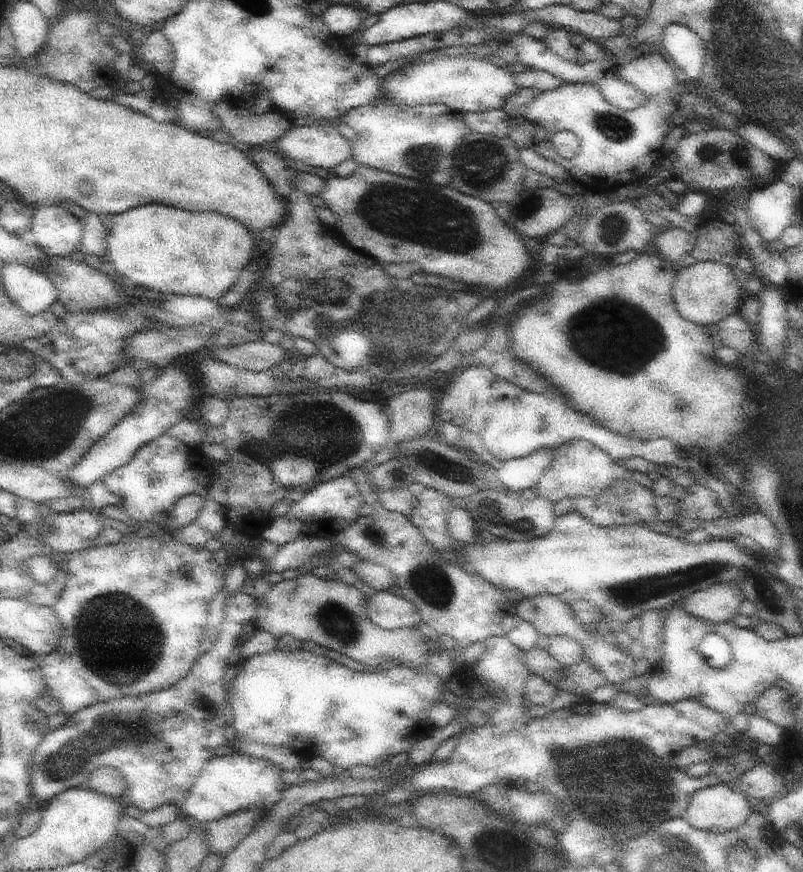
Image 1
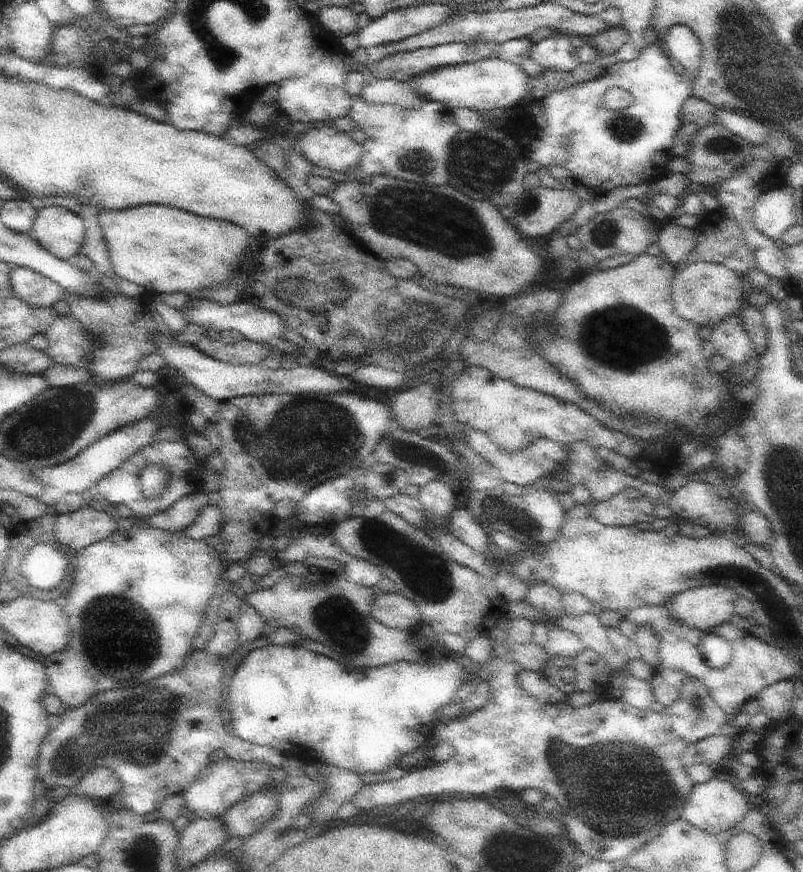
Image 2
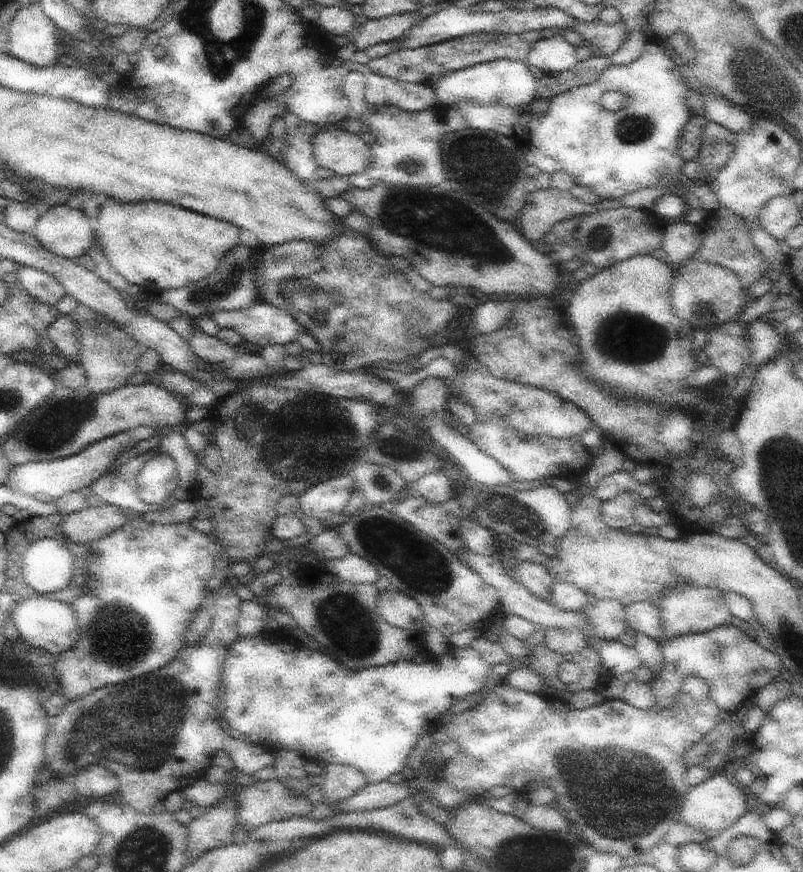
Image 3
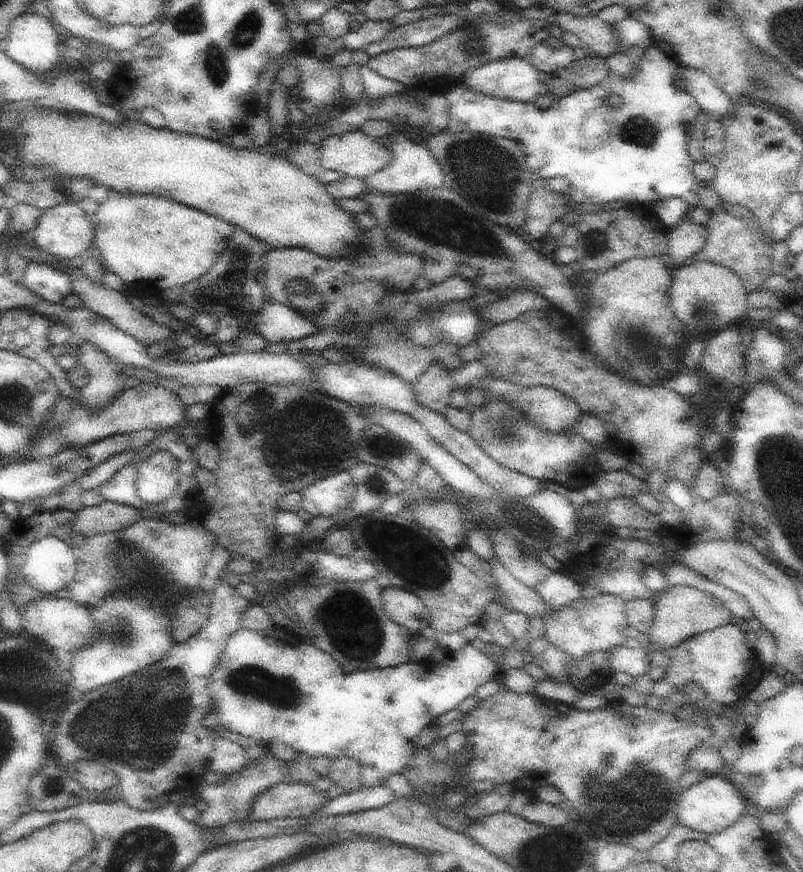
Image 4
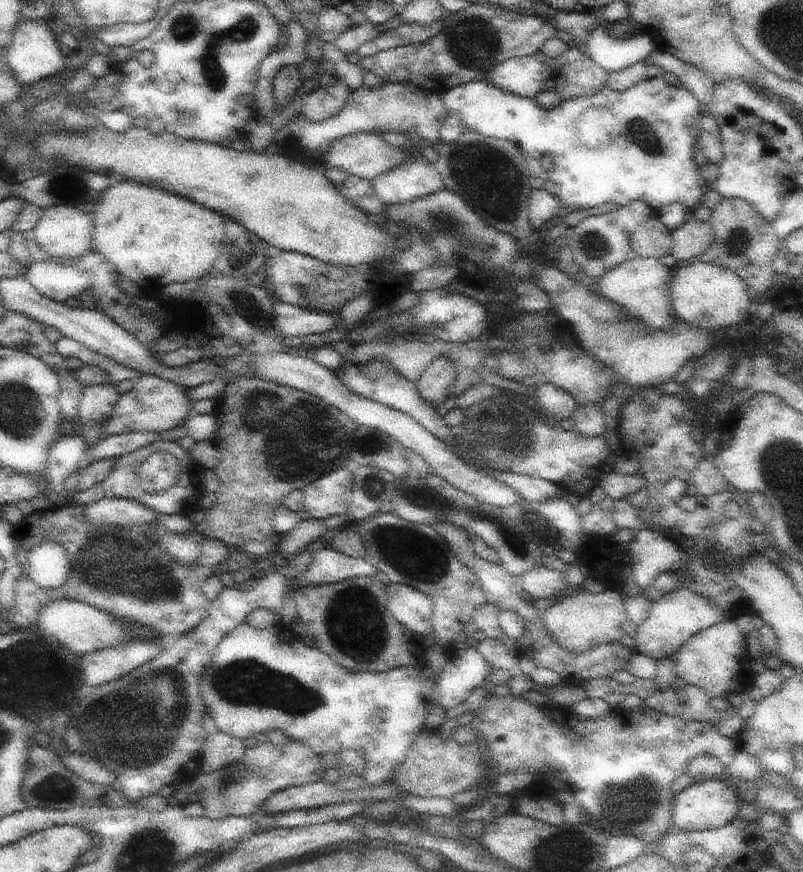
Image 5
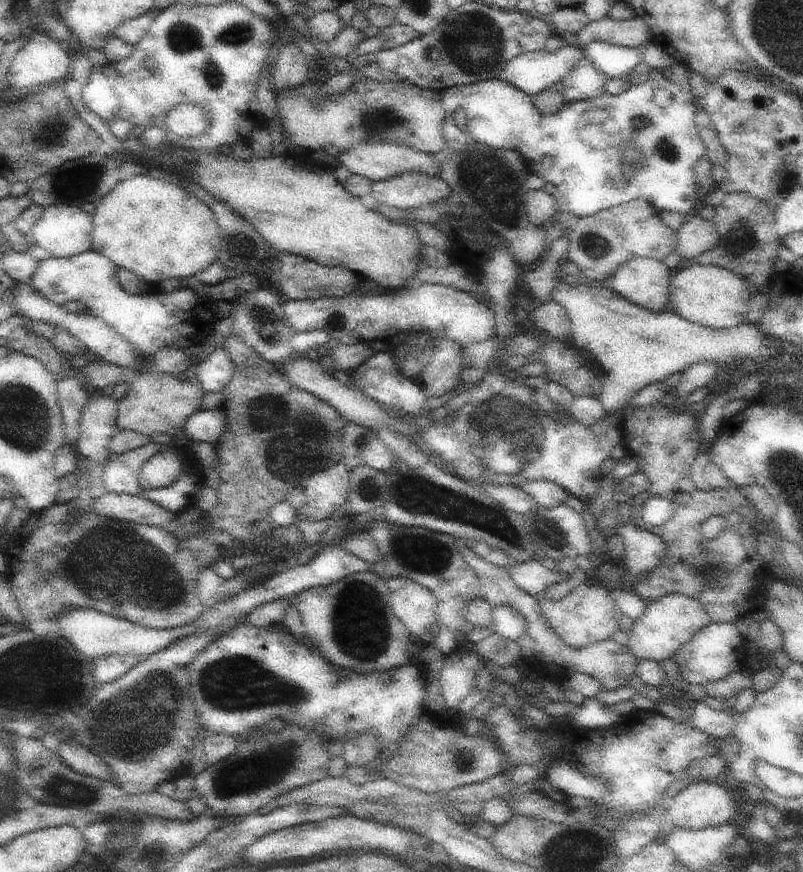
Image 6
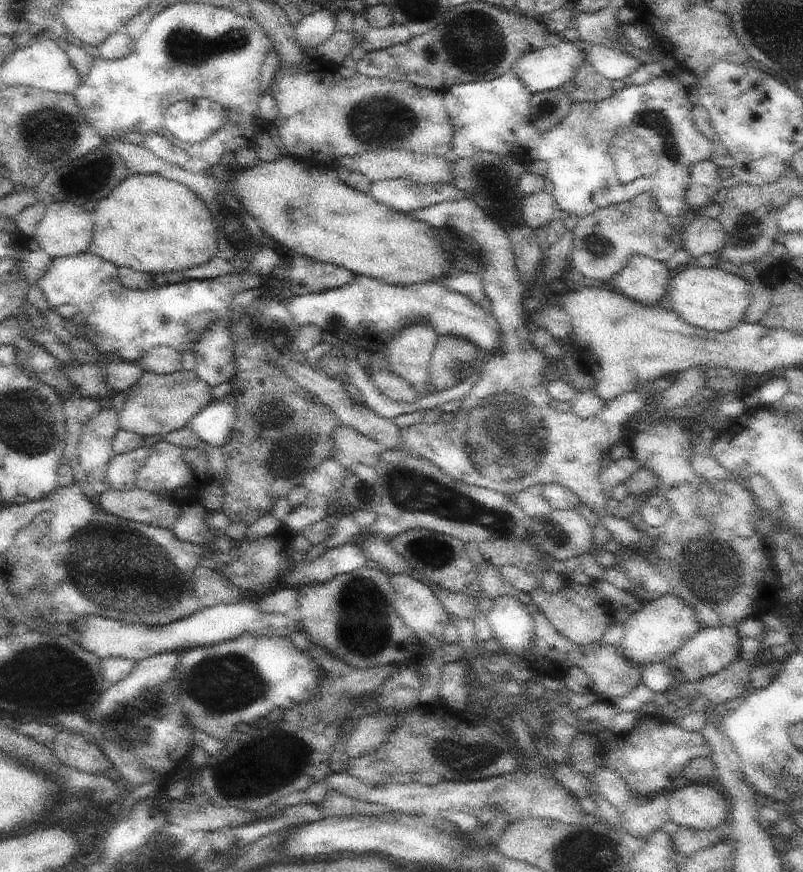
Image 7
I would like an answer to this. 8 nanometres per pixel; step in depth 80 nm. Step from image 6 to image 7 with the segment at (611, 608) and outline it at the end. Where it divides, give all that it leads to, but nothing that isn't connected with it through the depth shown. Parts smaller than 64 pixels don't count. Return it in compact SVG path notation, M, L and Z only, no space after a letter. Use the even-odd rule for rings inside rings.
M577 582L566 583L558 593L544 592L542 585L528 593L537 604L537 607L546 616L549 623L564 637L575 645L584 646L594 641L602 641L604 634L612 628L612 610L606 602L604 592L598 590L593 584L582 585Z

